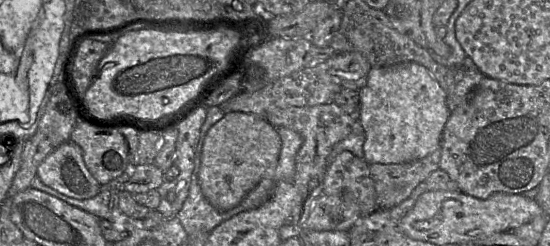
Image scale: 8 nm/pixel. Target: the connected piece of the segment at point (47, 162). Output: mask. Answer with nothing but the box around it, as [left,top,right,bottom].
[37,140,101,199]

